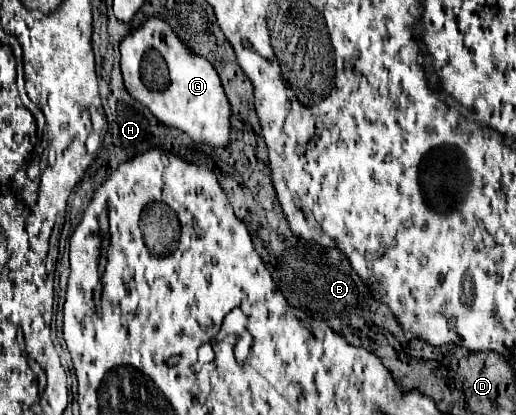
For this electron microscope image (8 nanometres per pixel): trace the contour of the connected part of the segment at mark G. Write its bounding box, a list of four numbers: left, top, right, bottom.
[120,19,232,149]

